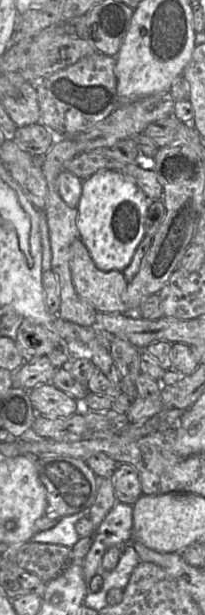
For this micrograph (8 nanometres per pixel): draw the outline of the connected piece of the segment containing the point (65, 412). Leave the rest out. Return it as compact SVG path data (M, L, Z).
M52 383L29 391L29 399L37 415L49 418L70 417L78 412L78 402Z

